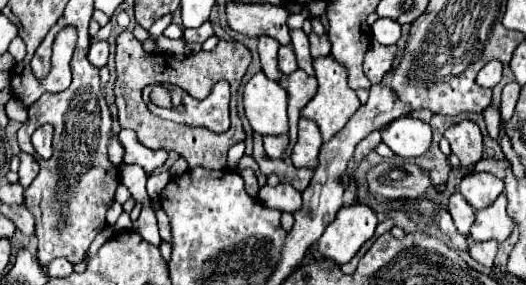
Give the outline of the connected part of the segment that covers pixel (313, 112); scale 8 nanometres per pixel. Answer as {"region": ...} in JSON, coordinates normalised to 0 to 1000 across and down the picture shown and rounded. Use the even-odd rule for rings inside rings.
{"region":[[[631,193],[597,207],[597,249],[601,249],[601,277],[605,277],[605,319],[586,354],[586,368],[574,382],[570,404],[582,411],[582,418],[589,418],[589,425],[597,425],[597,432],[605,432],[608,467],[612,467],[612,488],[624,495],[681,389],[684,354],[677,340],[677,319],[662,298],[662,249],[654,249],[654,228],[646,228]]]}

